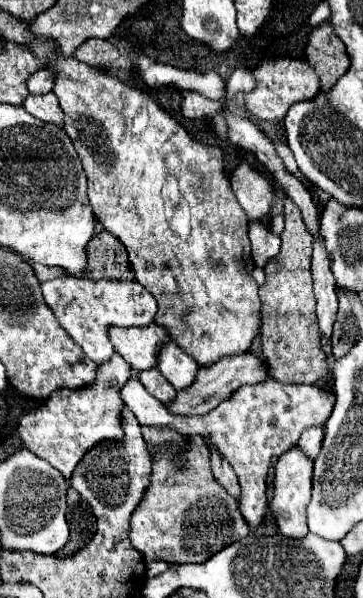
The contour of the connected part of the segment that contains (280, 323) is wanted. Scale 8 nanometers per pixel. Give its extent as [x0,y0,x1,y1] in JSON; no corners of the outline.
[259,198,329,384]

